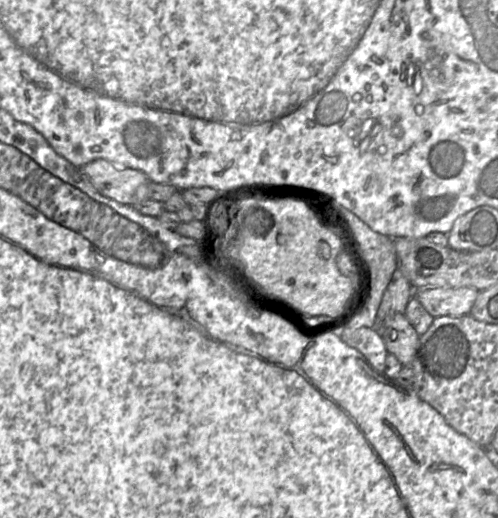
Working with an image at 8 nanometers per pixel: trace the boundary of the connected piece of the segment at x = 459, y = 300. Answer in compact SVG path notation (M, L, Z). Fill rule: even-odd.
M430 288L414 289L414 296L435 318L441 316L460 317L470 315L479 294L474 288Z

